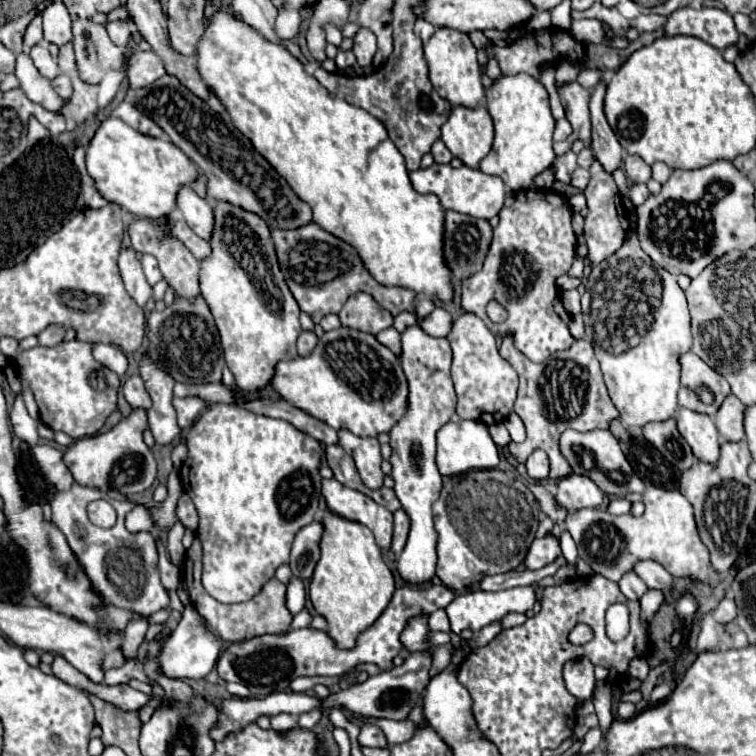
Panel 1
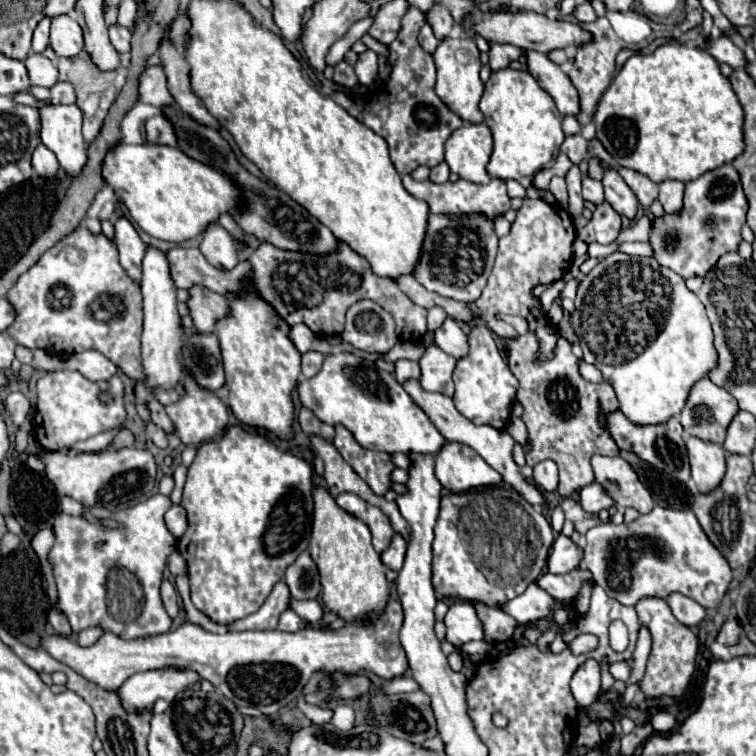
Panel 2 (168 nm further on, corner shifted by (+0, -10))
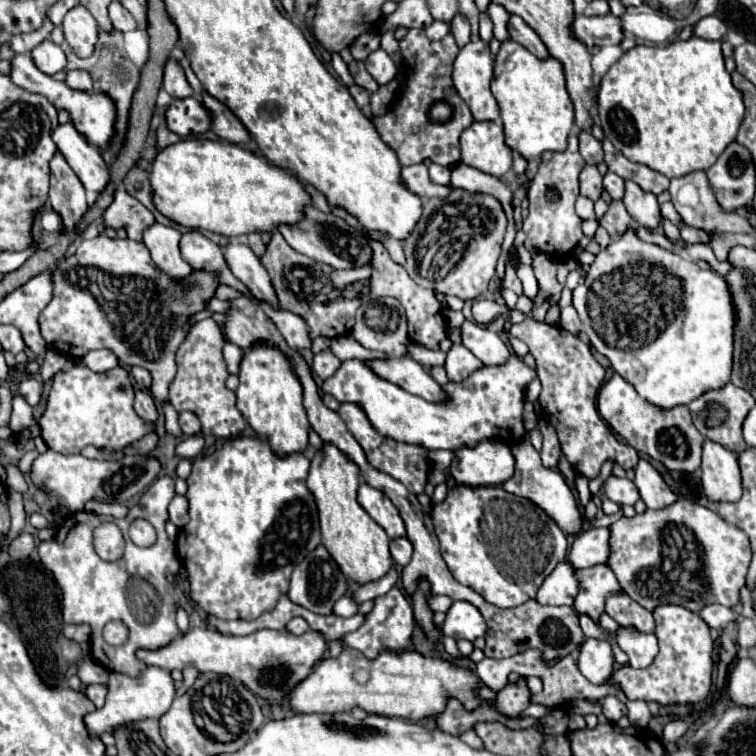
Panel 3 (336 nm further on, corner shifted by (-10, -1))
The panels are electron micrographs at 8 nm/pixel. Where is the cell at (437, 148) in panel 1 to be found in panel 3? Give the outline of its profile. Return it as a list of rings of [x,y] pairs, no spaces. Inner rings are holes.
[[[433,163],[429,167],[429,177],[431,177],[431,181],[435,181],[439,185],[447,185],[451,179],[451,167],[439,167]]]

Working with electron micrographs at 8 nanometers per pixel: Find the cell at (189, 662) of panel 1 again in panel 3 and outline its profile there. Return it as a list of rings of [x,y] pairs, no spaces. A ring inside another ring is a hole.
[[[147,667],[139,677],[129,677],[117,671],[107,671],[109,673],[109,693],[103,709],[95,709],[85,717],[85,725],[91,733],[105,733],[113,731],[113,727],[139,721],[139,719],[159,719],[163,713],[169,711],[171,701],[175,697],[175,681],[169,671],[163,671],[161,667]]]

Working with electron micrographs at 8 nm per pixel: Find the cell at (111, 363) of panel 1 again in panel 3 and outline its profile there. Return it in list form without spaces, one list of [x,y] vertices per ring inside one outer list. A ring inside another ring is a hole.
[[[97,349],[97,351],[89,351],[83,357],[83,363],[91,369],[91,371],[109,371],[113,367],[119,365],[119,359],[115,357],[113,351],[107,349]]]

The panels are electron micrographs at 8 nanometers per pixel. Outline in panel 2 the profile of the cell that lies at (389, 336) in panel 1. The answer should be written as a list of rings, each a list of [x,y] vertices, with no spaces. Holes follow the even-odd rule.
[[[397,360],[395,364],[397,364],[397,368],[395,368],[395,378],[397,378],[399,382],[405,382],[405,380],[409,380],[409,378],[419,378],[419,376],[421,376],[421,368],[419,368],[419,364],[413,362],[413,360]]]

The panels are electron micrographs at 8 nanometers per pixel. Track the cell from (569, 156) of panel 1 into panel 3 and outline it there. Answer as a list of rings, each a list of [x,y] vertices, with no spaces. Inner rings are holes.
[[[585,165],[581,175],[579,175],[579,183],[581,183],[581,195],[589,197],[591,201],[597,201],[601,197],[603,185],[601,185],[601,173],[597,171],[595,165]]]

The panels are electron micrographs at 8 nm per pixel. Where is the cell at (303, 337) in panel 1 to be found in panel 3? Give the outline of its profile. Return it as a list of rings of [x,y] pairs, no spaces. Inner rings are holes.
[[[325,349],[325,351],[317,353],[317,355],[313,355],[313,365],[311,365],[311,369],[313,369],[313,373],[315,373],[317,377],[327,379],[327,377],[331,377],[331,375],[337,371],[339,365],[341,365],[341,361],[333,355],[333,351],[331,351],[331,349]]]

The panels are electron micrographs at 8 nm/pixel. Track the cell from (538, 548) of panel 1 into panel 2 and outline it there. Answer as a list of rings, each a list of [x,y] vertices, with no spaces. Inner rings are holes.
[[[559,534],[559,538],[555,540],[551,548],[547,566],[549,566],[549,572],[553,574],[565,574],[565,572],[575,570],[581,564],[581,560],[583,560],[583,546]]]

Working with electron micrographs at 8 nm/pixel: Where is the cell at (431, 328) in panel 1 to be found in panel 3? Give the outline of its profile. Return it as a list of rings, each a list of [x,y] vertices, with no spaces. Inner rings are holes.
[[[463,321],[461,341],[485,365],[501,365],[509,359],[507,345],[501,341],[497,333],[489,331],[485,325]]]

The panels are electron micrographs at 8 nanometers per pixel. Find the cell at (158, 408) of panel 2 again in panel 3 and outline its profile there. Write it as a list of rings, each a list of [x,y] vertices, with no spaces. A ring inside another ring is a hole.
[[[183,411],[183,413],[179,413],[179,425],[181,425],[181,431],[183,431],[187,437],[199,433],[199,429],[201,429],[199,419],[197,419],[191,411]]]

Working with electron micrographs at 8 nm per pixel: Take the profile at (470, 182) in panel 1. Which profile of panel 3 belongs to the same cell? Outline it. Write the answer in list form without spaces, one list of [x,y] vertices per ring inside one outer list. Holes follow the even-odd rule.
[[[423,163],[403,167],[403,169],[401,169],[401,175],[403,175],[403,181],[405,181],[405,185],[409,187],[409,191],[421,195],[423,199],[431,199],[431,197],[445,199],[445,197],[451,193],[451,187],[449,187],[449,185],[431,183],[429,171],[427,171],[427,167],[425,167]]]

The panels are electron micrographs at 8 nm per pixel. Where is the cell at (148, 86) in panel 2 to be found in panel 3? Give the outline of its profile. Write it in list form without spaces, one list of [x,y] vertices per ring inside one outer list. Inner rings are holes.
[[[173,57],[167,61],[167,67],[165,67],[163,89],[165,89],[171,97],[189,97],[189,95],[193,95],[193,89],[191,89],[191,85],[187,83],[181,65],[179,65],[177,59],[173,59]]]

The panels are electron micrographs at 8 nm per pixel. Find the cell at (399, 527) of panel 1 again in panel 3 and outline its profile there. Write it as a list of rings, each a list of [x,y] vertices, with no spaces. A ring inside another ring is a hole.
[[[399,537],[391,541],[391,555],[397,565],[407,565],[413,555],[413,545],[407,537]]]

